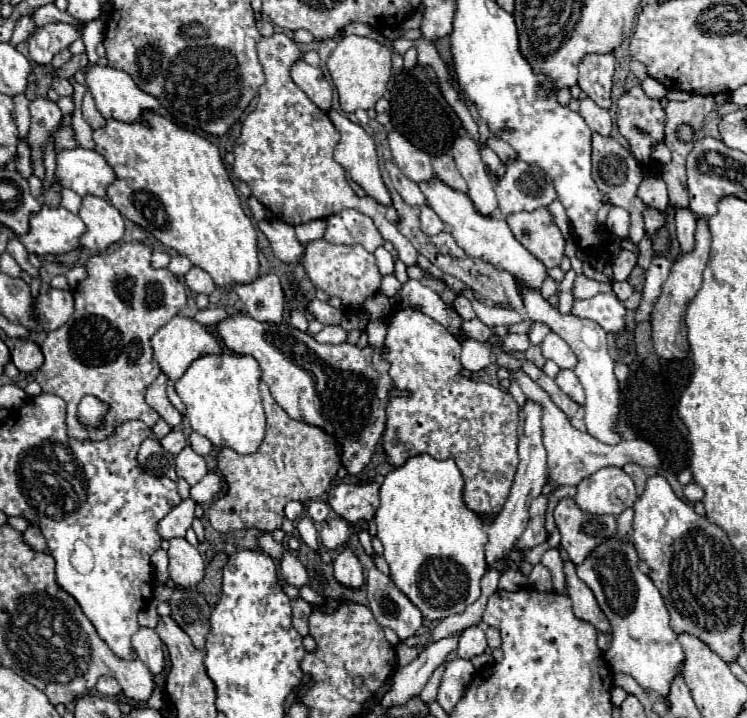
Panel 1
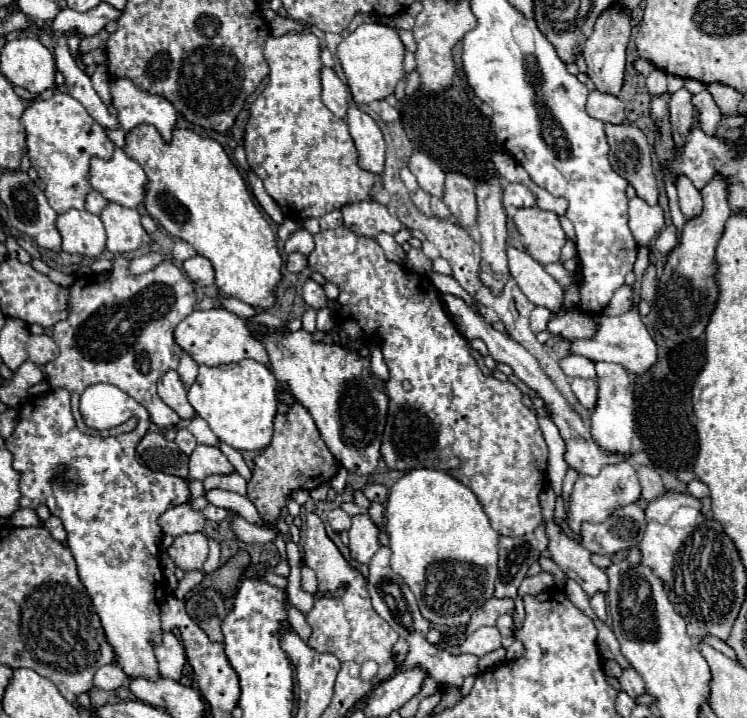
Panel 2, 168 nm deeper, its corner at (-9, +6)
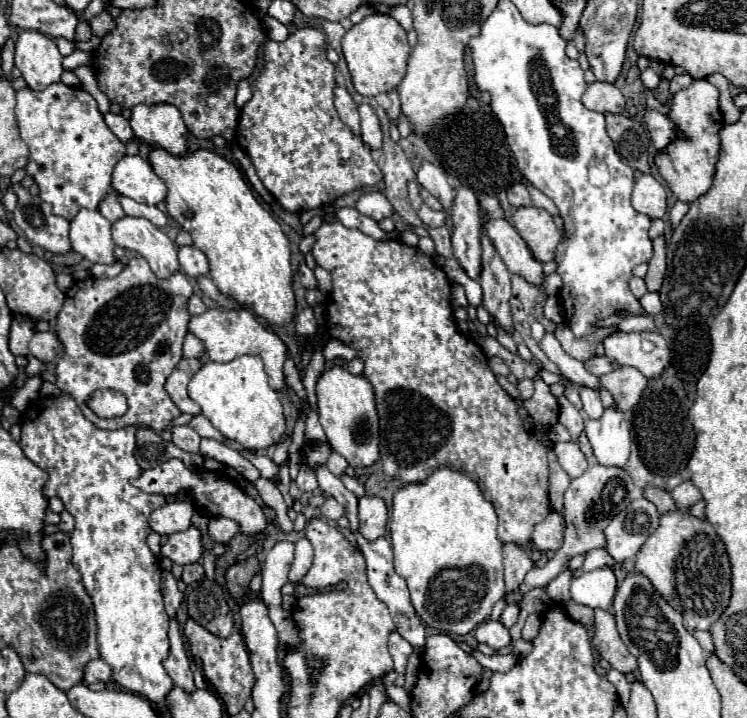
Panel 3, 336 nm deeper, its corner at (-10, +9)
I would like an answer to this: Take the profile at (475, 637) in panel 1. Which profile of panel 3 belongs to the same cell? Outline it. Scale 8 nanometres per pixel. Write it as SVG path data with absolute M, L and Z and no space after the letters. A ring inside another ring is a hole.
M494 620L482 622L482 624L476 628L476 638L478 638L478 642L488 644L488 646L492 646L492 648L496 648L496 650L512 644L512 638L510 638L508 628L506 628L502 622L494 622Z

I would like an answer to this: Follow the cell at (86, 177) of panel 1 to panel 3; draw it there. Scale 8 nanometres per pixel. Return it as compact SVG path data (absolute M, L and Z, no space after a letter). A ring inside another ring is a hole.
M124 156L112 174L112 188L136 202L158 206L166 200L166 184L150 162L140 156Z

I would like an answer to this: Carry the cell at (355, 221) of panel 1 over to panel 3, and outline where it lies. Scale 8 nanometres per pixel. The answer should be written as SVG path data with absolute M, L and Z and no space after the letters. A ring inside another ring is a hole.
M370 192L370 194L360 196L360 200L356 204L356 210L364 216L370 216L376 222L380 222L382 218L390 218L392 212L394 212L390 202L380 192Z

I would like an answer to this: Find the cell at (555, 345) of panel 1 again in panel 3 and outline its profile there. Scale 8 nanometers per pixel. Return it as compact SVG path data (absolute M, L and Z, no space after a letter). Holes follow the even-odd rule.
M614 332L604 338L604 348L610 360L638 368L648 380L658 378L672 362L672 352L660 332Z

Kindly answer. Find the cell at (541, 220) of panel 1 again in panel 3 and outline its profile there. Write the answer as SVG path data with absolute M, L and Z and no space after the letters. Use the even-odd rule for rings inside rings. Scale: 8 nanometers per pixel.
M518 208L512 216L514 228L530 248L532 256L538 262L554 260L556 246L562 238L562 232L556 228L552 216L542 208Z

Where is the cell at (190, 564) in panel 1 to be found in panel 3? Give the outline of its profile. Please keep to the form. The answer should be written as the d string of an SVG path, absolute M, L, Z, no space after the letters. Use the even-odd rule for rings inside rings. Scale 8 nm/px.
M190 526L184 532L176 532L168 538L168 544L162 546L162 556L168 556L176 564L192 564L198 562L202 556L202 542L200 542L200 532Z

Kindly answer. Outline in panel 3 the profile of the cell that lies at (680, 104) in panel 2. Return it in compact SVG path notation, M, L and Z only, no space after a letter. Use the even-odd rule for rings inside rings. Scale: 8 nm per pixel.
M676 74L672 80L670 80L670 92L674 94L674 92L678 92L678 90L682 90L682 88L688 88L690 84L692 84L692 76L690 74Z

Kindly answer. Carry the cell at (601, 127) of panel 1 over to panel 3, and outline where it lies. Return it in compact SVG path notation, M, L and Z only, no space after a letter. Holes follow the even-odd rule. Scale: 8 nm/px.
M594 82L588 86L588 90L582 96L582 104L594 112L612 112L622 114L624 112L624 96L622 92L608 82Z

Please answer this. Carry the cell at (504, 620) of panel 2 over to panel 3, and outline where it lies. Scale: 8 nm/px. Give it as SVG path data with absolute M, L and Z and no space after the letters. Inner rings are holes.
M508 604L508 606L504 608L504 612L502 612L500 622L502 622L506 628L512 628L512 626L516 624L516 620L518 620L518 612L520 612L518 604Z

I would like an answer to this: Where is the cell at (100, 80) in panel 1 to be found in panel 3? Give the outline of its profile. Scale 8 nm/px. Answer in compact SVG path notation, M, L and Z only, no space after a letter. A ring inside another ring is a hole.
M134 106L132 108L134 134L154 146L164 148L172 156L184 156L188 150L188 130L176 106Z

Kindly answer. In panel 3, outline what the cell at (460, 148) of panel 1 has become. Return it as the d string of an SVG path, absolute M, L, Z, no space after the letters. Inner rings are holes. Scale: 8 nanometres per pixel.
M486 232L482 236L482 274L480 274L478 282L480 282L482 290L484 290L484 308L490 312L490 316L494 318L498 328L512 334L514 326L512 326L512 314L510 314L510 272L504 266L500 254L496 254L496 248L492 246Z

